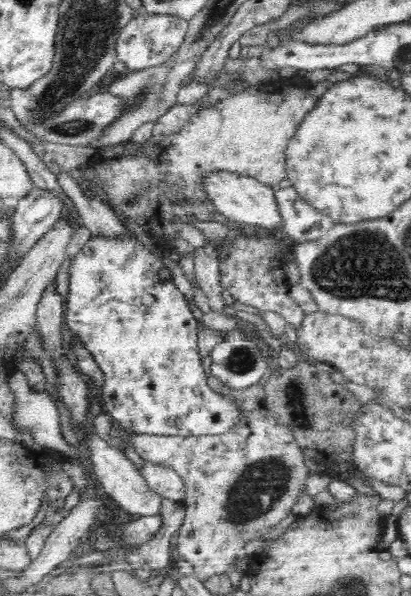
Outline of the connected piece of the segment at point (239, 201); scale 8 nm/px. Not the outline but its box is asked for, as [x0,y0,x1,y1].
[205,173,283,232]

